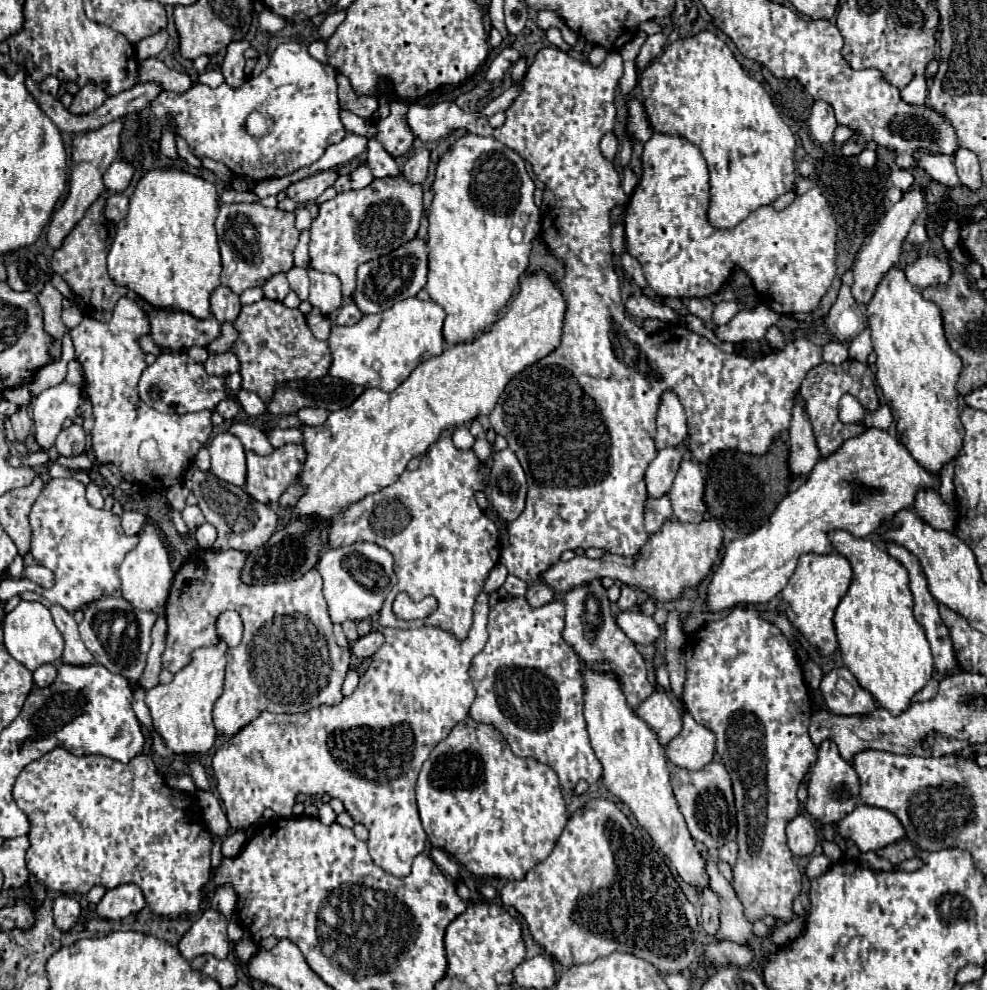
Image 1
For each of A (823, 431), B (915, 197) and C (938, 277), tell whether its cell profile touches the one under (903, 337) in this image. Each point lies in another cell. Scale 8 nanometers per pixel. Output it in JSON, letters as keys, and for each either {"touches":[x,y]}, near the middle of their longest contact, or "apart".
{"A":{"touches":[877,388]},"B":{"touches":[877,285]},"C":{"touches":[909,281]}}

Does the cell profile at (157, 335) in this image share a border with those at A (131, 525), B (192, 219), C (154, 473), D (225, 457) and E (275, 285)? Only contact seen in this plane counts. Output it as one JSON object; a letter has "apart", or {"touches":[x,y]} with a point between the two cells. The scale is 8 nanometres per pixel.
{"A":"apart","B":{"touches":[171,309]},"C":{"touches":[144,312]},"D":"apart","E":"apart"}

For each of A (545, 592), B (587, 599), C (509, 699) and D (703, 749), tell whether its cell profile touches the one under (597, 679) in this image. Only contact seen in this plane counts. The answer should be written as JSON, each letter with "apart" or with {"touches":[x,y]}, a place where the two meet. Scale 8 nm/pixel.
{"A":"apart","B":{"touches":[617,681]},"C":{"touches":[586,727]},"D":{"touches":[666,757]}}

